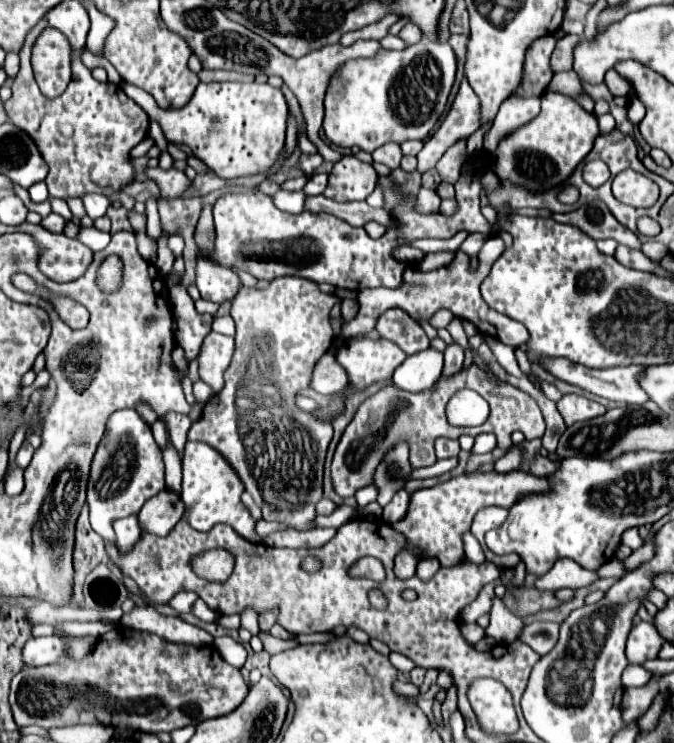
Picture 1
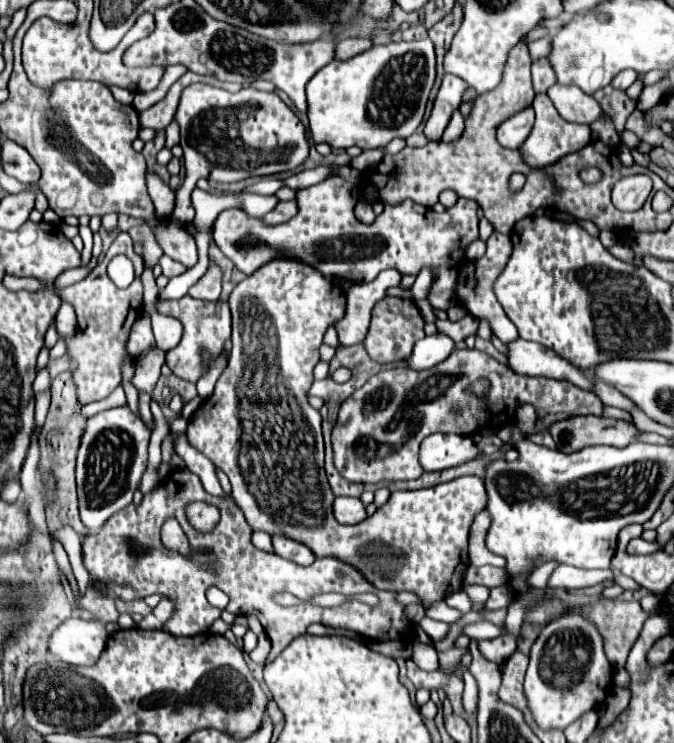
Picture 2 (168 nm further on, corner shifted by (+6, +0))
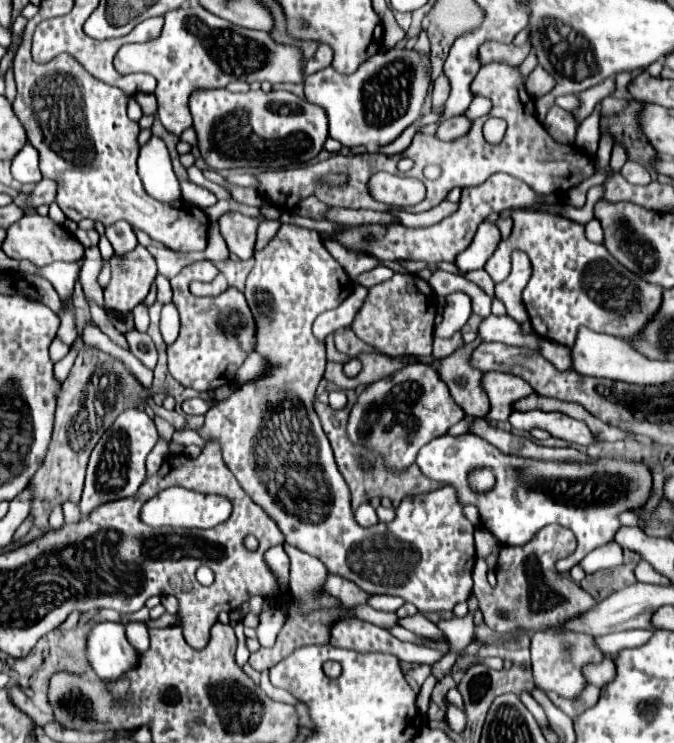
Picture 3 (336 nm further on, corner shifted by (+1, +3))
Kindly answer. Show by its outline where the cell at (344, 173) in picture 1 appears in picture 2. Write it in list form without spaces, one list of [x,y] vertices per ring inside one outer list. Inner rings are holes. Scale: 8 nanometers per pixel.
[[[331,177],[331,179],[325,179],[317,185],[307,187],[303,191],[297,191],[295,201],[297,201],[297,215],[291,221],[287,221],[283,225],[275,225],[275,227],[265,225],[261,219],[247,217],[239,209],[225,209],[213,223],[215,245],[245,275],[251,275],[253,271],[257,271],[257,267],[265,265],[267,261],[271,261],[275,257],[301,259],[303,263],[317,267],[329,279],[349,279],[353,283],[373,281],[383,269],[397,269],[401,275],[415,275],[415,277],[419,275],[421,269],[431,269],[433,281],[428,296],[430,304],[434,308],[449,309],[451,301],[453,301],[453,305],[457,303],[453,289],[457,283],[459,265],[457,265],[457,261],[451,259],[451,251],[455,251],[459,247],[463,249],[469,243],[473,243],[475,239],[479,239],[479,229],[477,229],[477,225],[479,225],[479,217],[477,217],[479,203],[477,201],[459,197],[459,201],[453,207],[449,207],[445,213],[439,215],[429,207],[419,207],[417,203],[405,199],[403,203],[396,206],[384,205],[383,213],[369,225],[355,219],[353,207],[358,202],[356,188],[353,183],[347,183],[343,177]]]

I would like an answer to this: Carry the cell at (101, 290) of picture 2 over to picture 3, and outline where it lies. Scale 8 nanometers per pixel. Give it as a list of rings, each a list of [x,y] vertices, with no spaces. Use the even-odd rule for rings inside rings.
[[[138,244],[138,248],[126,256],[114,254],[110,270],[112,276],[104,288],[104,308],[126,314],[146,298],[150,284],[156,278],[156,262],[152,254]]]

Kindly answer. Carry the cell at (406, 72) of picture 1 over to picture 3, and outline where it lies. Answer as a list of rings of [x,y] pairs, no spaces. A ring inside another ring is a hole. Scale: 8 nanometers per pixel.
[[[392,48],[364,60],[356,72],[334,72],[332,66],[304,80],[306,100],[320,106],[328,116],[330,138],[340,144],[376,150],[396,140],[408,126],[420,120],[430,88],[430,56],[414,48]]]

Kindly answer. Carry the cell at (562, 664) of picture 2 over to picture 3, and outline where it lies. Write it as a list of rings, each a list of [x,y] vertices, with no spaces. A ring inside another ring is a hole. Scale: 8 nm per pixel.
[[[534,632],[530,652],[536,688],[542,692],[556,692],[568,700],[578,698],[588,684],[582,668],[586,664],[600,664],[600,660],[604,658],[594,638],[578,632]]]

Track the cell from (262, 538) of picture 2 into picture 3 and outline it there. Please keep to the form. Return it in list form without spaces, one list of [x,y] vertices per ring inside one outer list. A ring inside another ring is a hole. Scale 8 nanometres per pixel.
[[[282,544],[272,546],[272,548],[266,552],[264,560],[266,560],[266,564],[268,564],[274,572],[278,572],[278,578],[282,578],[284,582],[288,582],[288,568],[290,568],[290,560],[288,560],[288,556],[286,556],[286,552],[284,552]]]

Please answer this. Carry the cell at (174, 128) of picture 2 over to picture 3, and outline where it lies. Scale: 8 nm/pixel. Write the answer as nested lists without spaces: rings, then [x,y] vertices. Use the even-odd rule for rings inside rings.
[[[202,6],[176,8],[166,12],[164,18],[166,24],[158,38],[122,46],[114,58],[114,66],[120,74],[146,72],[158,80],[154,90],[158,98],[158,120],[174,136],[180,136],[192,126],[188,98],[198,88],[224,88],[234,80],[248,84],[264,80],[270,84],[304,82],[304,52],[300,46],[276,42],[268,32],[228,24]]]

